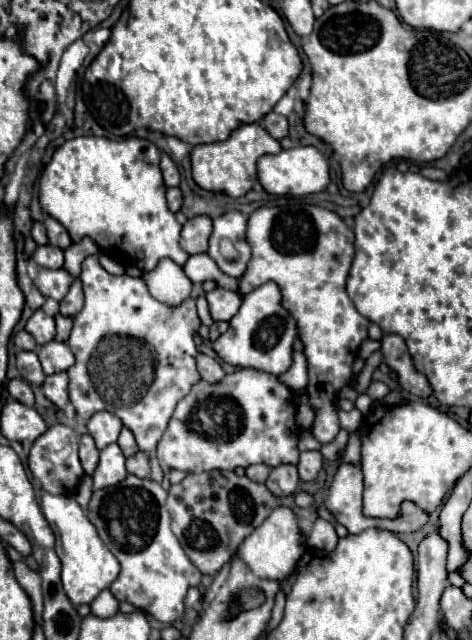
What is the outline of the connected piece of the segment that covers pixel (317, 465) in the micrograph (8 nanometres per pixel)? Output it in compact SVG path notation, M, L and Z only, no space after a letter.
M304 451L300 453L298 461L298 475L302 481L312 481L318 471L322 469L322 455L320 451Z

